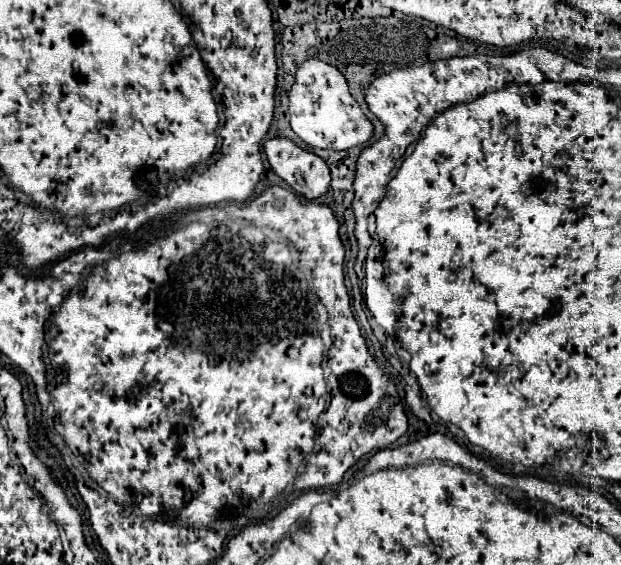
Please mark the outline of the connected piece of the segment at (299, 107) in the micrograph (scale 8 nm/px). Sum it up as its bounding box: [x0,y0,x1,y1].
[288,58,374,150]

